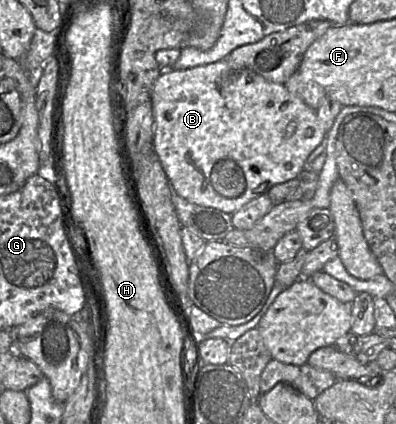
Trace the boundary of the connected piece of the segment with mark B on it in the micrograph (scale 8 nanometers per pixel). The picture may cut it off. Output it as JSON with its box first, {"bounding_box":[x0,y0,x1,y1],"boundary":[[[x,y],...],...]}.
{"bounding_box":[150,59,326,214],"boundary":[[[225,59],[185,70],[162,69],[162,73],[152,87],[150,100],[154,118],[153,150],[173,191],[191,203],[216,208],[229,214],[233,214],[250,200],[266,193],[272,186],[297,178],[305,168],[307,157],[326,136],[326,131],[317,119],[316,110],[291,94],[284,84],[268,81],[247,68],[230,65]]]}

